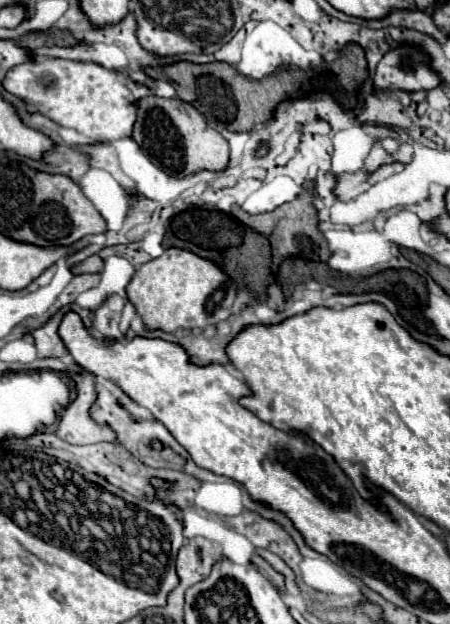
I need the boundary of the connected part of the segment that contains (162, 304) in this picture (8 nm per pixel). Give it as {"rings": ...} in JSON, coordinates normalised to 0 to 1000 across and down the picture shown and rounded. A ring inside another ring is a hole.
{"rings":[[[376,396],[376,399],[367,399],[367,405],[358,412],[318,421],[300,434],[291,454],[282,457],[282,476],[300,489],[322,524],[362,527],[362,530],[389,530],[398,524],[420,527],[420,530],[473,524],[478,518],[487,518],[513,505],[522,473],[527,473],[522,450],[478,418],[442,412],[442,409],[433,409],[416,399],[398,399],[398,396]]]}

